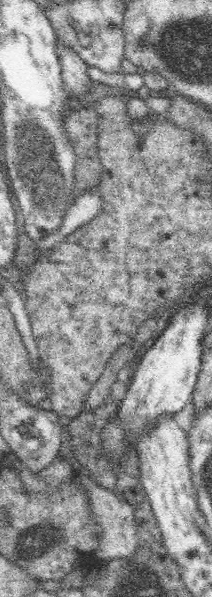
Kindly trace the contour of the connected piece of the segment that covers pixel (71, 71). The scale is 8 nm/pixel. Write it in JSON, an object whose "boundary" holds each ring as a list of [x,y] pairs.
{"boundary":[[[57,39],[57,55],[63,83],[74,92],[74,97],[84,96],[90,91],[88,84],[91,81],[88,77],[87,64],[74,49],[66,47],[60,39]]]}

